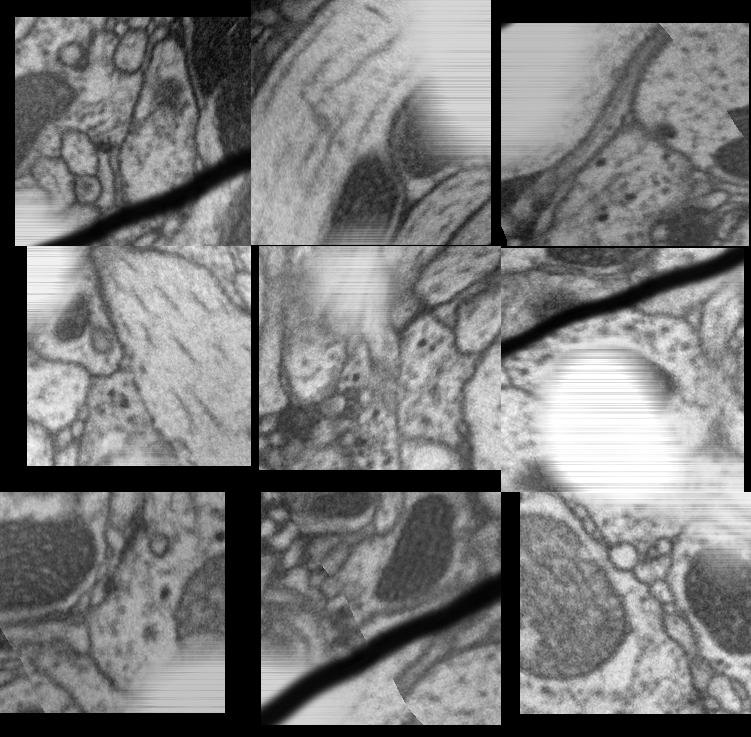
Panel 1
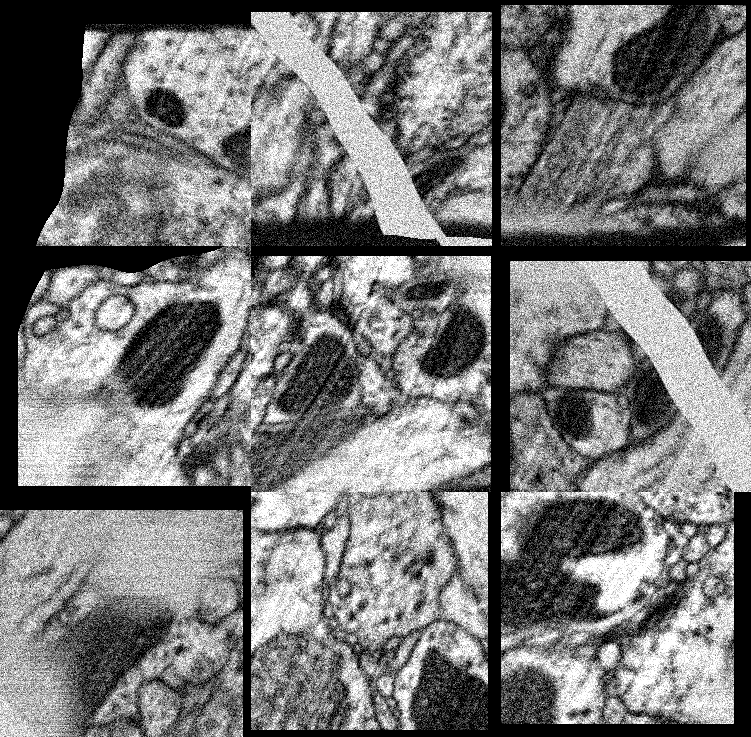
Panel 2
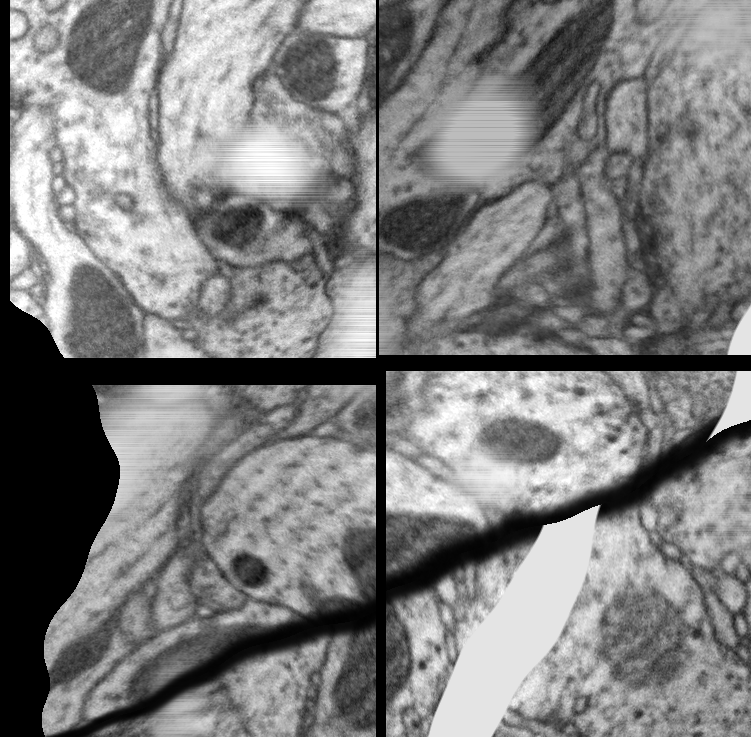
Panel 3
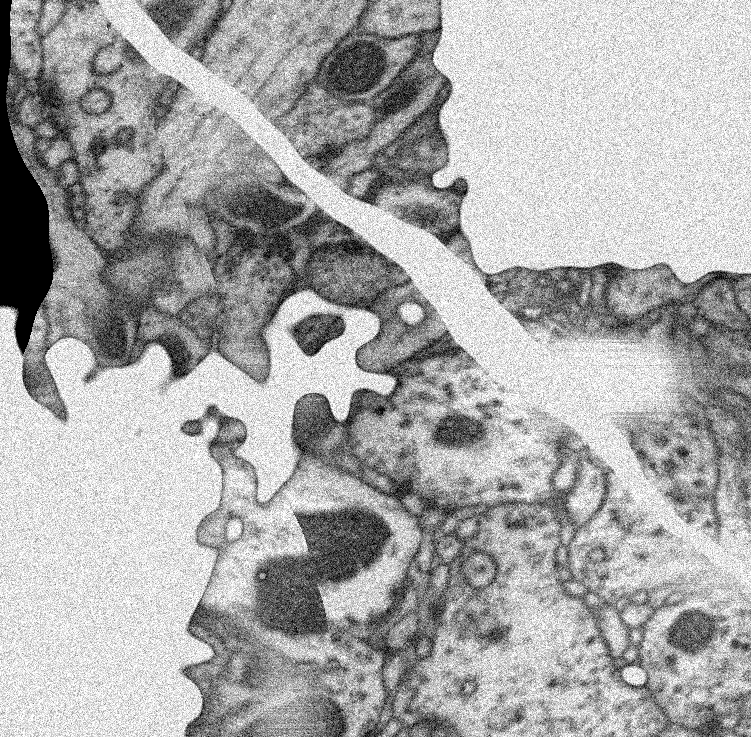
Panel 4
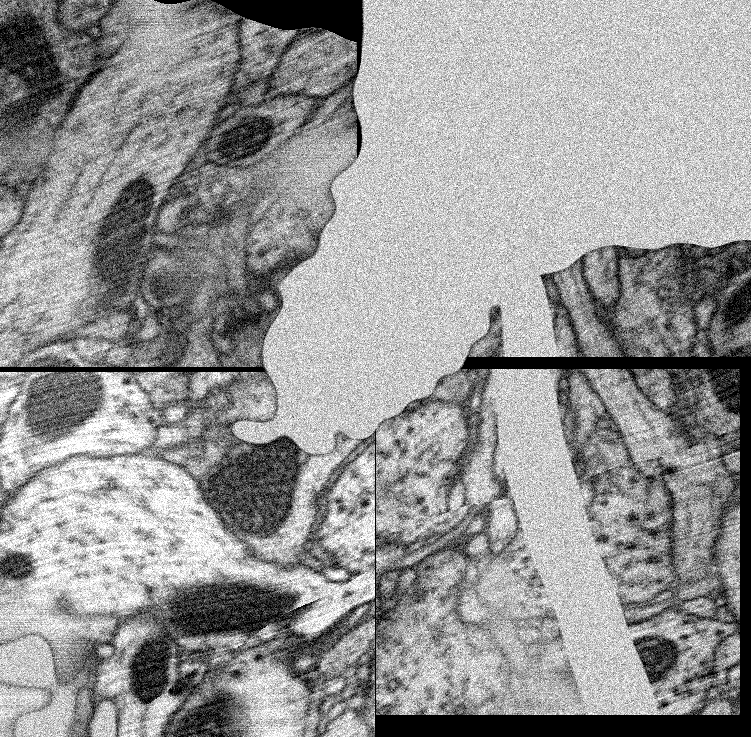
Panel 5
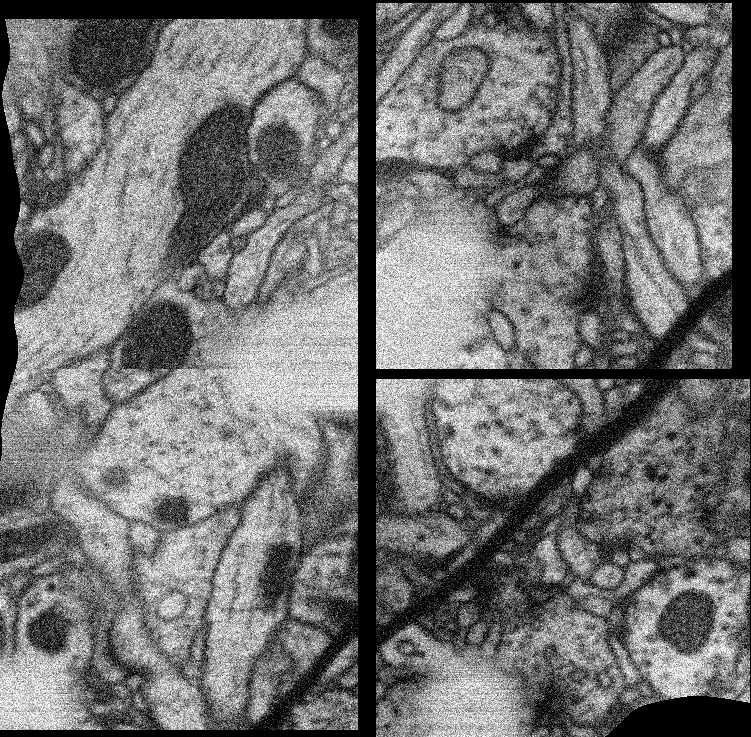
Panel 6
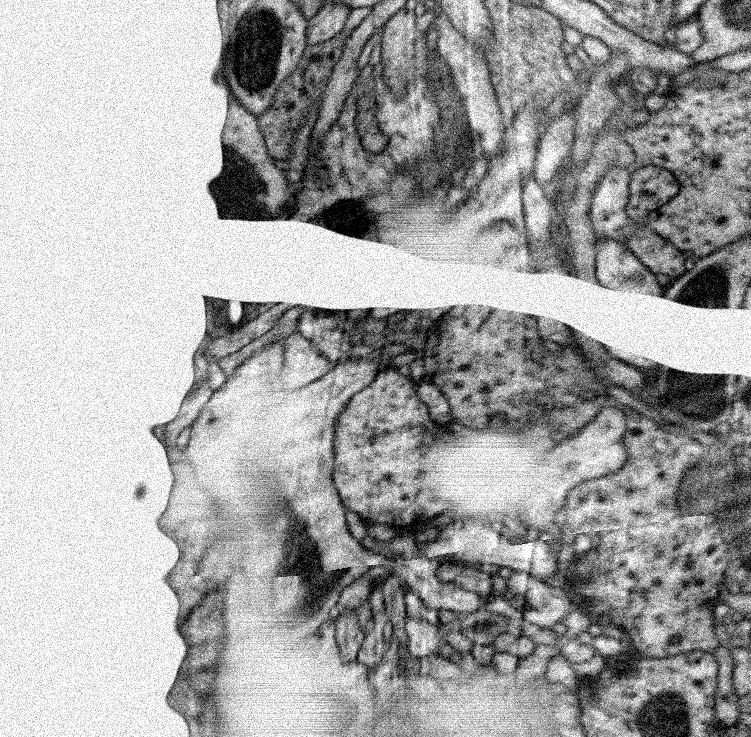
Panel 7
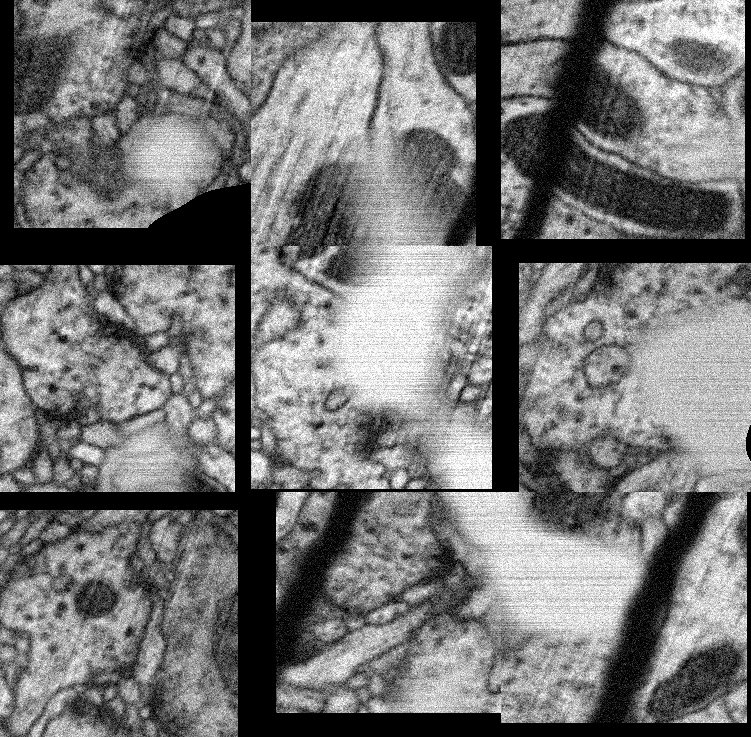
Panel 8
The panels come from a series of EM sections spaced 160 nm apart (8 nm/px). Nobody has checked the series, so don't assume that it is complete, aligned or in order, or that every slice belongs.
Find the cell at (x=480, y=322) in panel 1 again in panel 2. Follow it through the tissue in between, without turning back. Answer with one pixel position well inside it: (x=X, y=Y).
(x=587, y=425)

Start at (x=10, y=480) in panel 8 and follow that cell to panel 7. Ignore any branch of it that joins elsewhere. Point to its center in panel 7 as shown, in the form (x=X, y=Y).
(x=350, y=640)

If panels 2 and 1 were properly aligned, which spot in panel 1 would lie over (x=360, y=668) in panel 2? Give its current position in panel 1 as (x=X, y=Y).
(x=623, y=566)

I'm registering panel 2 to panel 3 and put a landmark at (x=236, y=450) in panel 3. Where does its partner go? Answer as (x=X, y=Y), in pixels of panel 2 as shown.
(x=452, y=480)

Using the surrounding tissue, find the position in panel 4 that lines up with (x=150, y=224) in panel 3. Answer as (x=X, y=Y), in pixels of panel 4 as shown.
(x=160, y=226)

